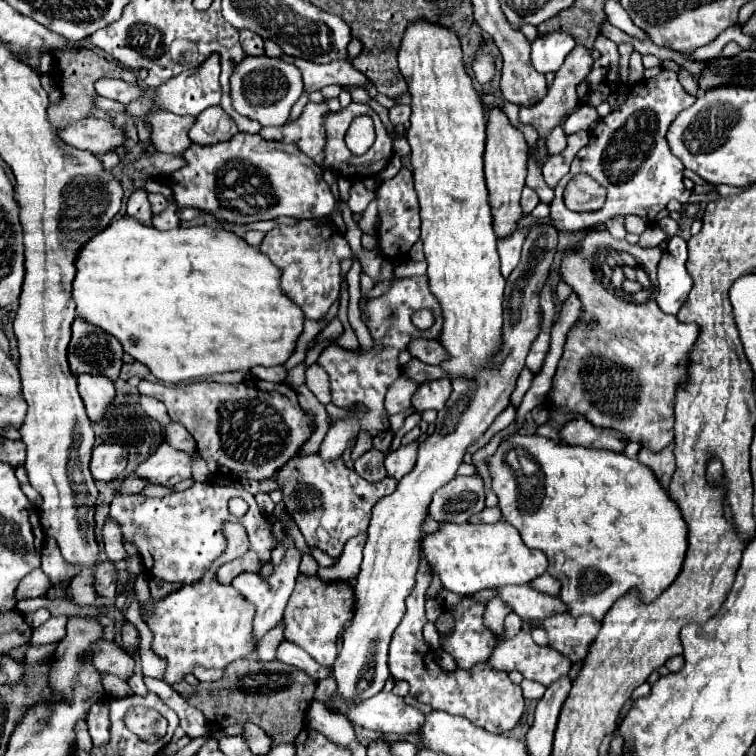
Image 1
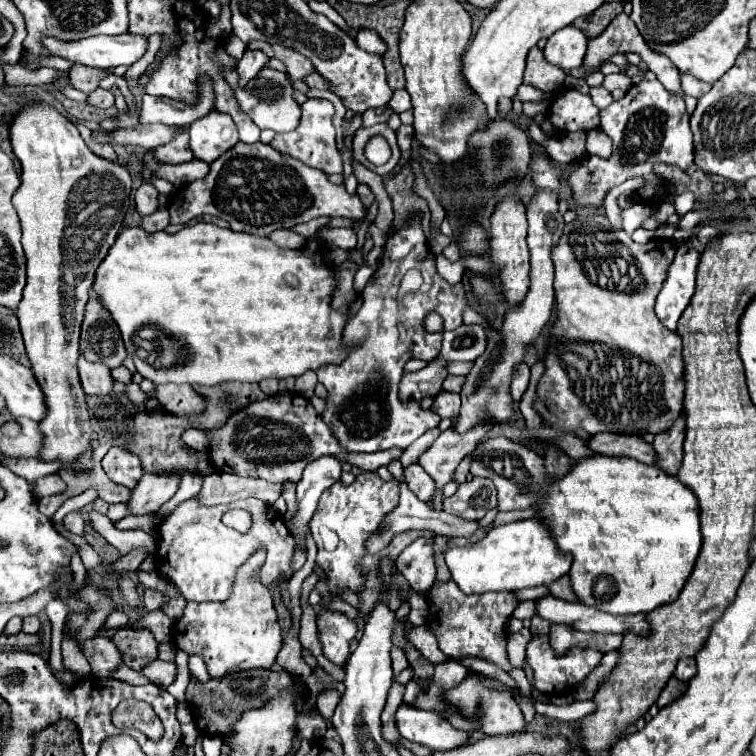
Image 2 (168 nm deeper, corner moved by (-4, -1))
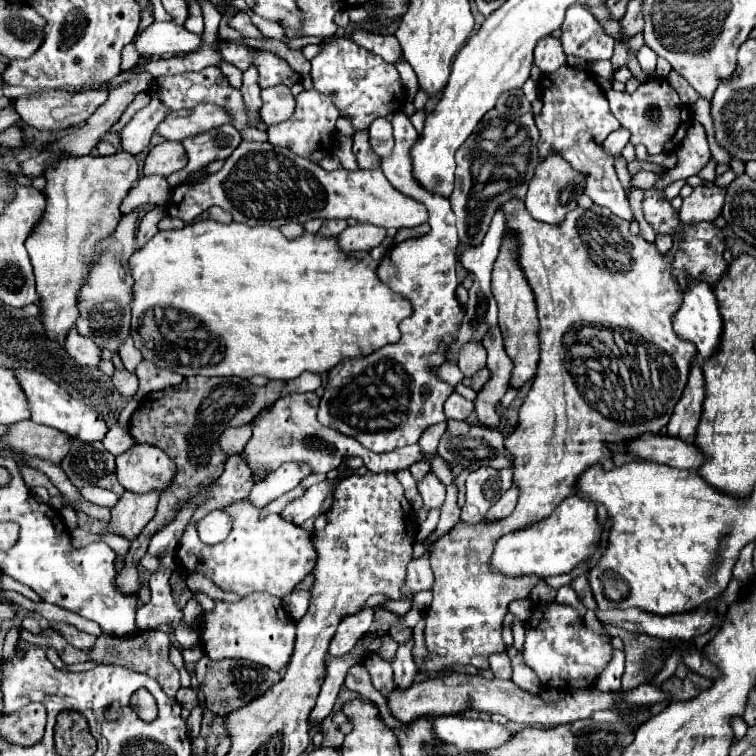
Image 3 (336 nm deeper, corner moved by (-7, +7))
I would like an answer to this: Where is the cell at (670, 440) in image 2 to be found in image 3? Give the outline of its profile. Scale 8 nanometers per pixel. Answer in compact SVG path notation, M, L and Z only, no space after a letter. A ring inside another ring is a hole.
M695 358L689 372L689 382L683 390L681 400L677 402L673 416L667 424L669 436L677 436L681 440L693 442L697 436L697 426L701 420L703 410L703 398L705 398L705 386L703 386L703 370L699 360Z

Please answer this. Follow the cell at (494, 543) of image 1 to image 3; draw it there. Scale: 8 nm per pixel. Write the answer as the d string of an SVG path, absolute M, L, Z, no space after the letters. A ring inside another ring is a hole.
M571 496L565 498L547 520L503 536L495 546L491 568L507 576L537 574L539 578L549 578L557 574L569 574L575 566L589 560L599 550L601 534L603 528L597 520L595 504L589 498Z

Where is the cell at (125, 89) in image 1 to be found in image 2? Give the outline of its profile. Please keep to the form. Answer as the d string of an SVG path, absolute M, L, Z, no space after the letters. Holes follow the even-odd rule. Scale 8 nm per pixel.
M96 88L94 92L88 94L88 102L98 108L110 108L110 106L114 106L114 94L112 94L112 90Z

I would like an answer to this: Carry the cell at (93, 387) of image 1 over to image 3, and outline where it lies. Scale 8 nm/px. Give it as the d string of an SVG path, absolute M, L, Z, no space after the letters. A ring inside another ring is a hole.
M71 326L71 330L67 332L67 338L63 342L63 348L81 366L97 368L99 362L101 362L101 350L95 346L95 342L91 342L91 338L83 338L81 334L77 334L75 326Z

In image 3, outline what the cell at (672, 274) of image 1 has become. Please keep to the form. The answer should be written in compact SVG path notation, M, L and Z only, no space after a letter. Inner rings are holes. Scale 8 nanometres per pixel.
M689 282L689 288L683 292L683 302L679 306L679 312L675 312L675 320L673 320L673 328L675 332L683 338L695 344L697 354L703 360L709 360L711 356L715 356L719 352L721 346L721 326L723 326L723 318L719 312L719 304L715 294L711 292L711 288L705 282Z

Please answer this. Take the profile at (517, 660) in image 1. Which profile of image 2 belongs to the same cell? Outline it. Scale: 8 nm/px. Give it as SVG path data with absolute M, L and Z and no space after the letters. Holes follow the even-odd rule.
M534 636L526 648L526 662L530 664L530 668L534 672L534 688L544 694L558 694L564 690L570 692L578 682L582 682L586 678L586 674L594 666L600 664L600 658L602 658L602 654L598 650L582 650L582 648L570 650L566 656L558 658L550 648L548 636Z

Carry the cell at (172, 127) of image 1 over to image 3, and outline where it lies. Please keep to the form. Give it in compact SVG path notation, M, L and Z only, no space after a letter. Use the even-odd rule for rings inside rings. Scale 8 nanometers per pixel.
M163 142L157 144L145 158L145 168L143 174L159 174L159 176L171 176L173 172L181 170L187 166L183 146L179 142Z

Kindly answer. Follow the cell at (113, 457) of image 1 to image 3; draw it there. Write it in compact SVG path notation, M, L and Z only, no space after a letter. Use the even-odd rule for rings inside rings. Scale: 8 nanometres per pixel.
M135 444L125 454L117 456L117 480L129 492L147 494L151 490L157 490L161 494L173 482L175 472L177 472L175 462L163 450L159 450L155 446L149 446L149 444Z

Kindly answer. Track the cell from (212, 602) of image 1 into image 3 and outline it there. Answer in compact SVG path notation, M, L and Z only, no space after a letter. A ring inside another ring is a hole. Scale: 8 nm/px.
M253 592L247 594L245 598L241 598L235 604L227 604L227 602L219 602L215 600L215 610L205 614L205 628L201 634L203 646L205 646L205 654L211 660L223 660L223 658L243 658L243 660L251 660L257 664L263 664L275 672L281 672L287 668L291 654L293 654L293 646L295 646L295 620L283 610L283 602L277 596L271 596L267 592Z

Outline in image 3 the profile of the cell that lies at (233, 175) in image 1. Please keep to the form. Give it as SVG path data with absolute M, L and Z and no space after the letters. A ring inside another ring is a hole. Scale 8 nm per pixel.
M241 142L237 150L225 160L225 166L209 178L195 184L181 184L173 188L167 206L169 216L191 222L211 206L221 206L233 214L235 222L249 226L267 224L281 228L283 224L305 224L309 218L355 218L357 222L371 222L383 228L415 228L427 222L427 208L407 198L387 182L379 168L375 170L323 170L307 158L291 154L287 148L269 142Z

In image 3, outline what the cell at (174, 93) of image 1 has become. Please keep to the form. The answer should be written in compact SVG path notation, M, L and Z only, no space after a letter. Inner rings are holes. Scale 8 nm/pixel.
M151 100L149 106L139 110L133 120L121 130L121 148L129 154L139 154L149 144L155 128L163 122L167 108L159 100Z

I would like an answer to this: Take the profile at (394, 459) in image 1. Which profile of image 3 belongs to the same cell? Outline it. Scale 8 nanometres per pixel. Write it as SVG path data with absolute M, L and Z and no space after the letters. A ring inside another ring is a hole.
M429 472L419 484L417 484L421 496L423 496L423 507L416 511L416 521L421 524L426 520L428 511L433 508L441 508L445 502L445 486L437 480L433 472Z

